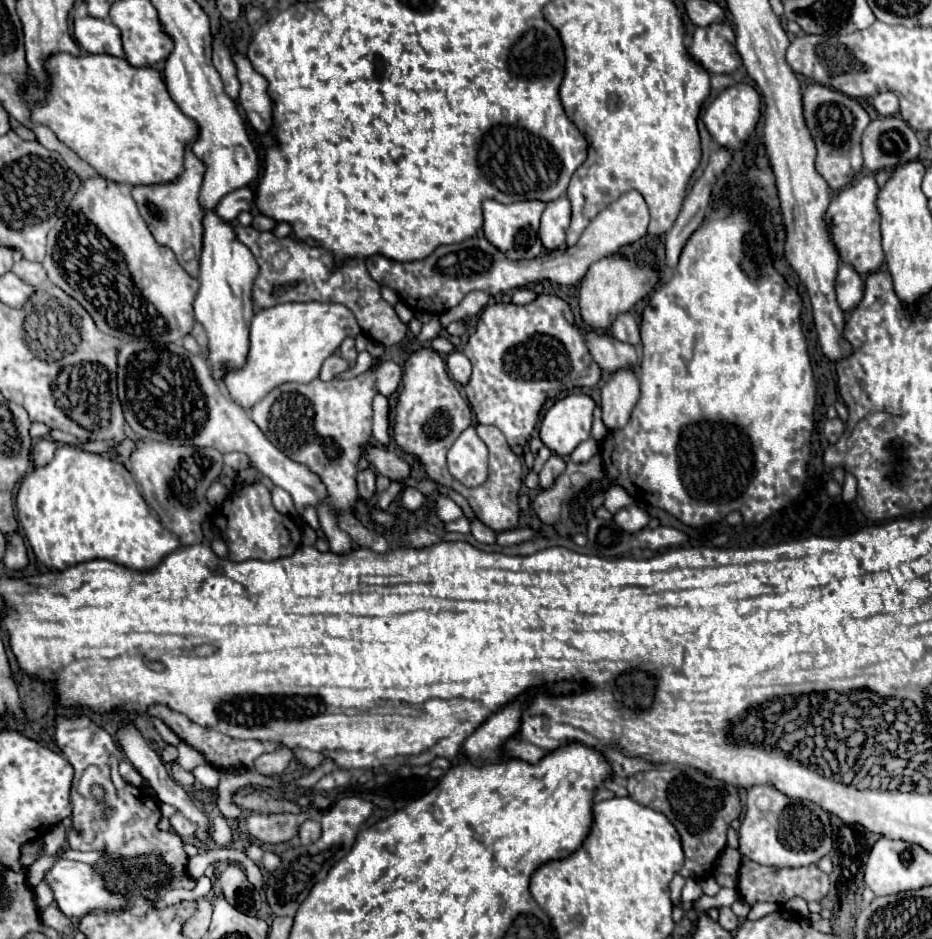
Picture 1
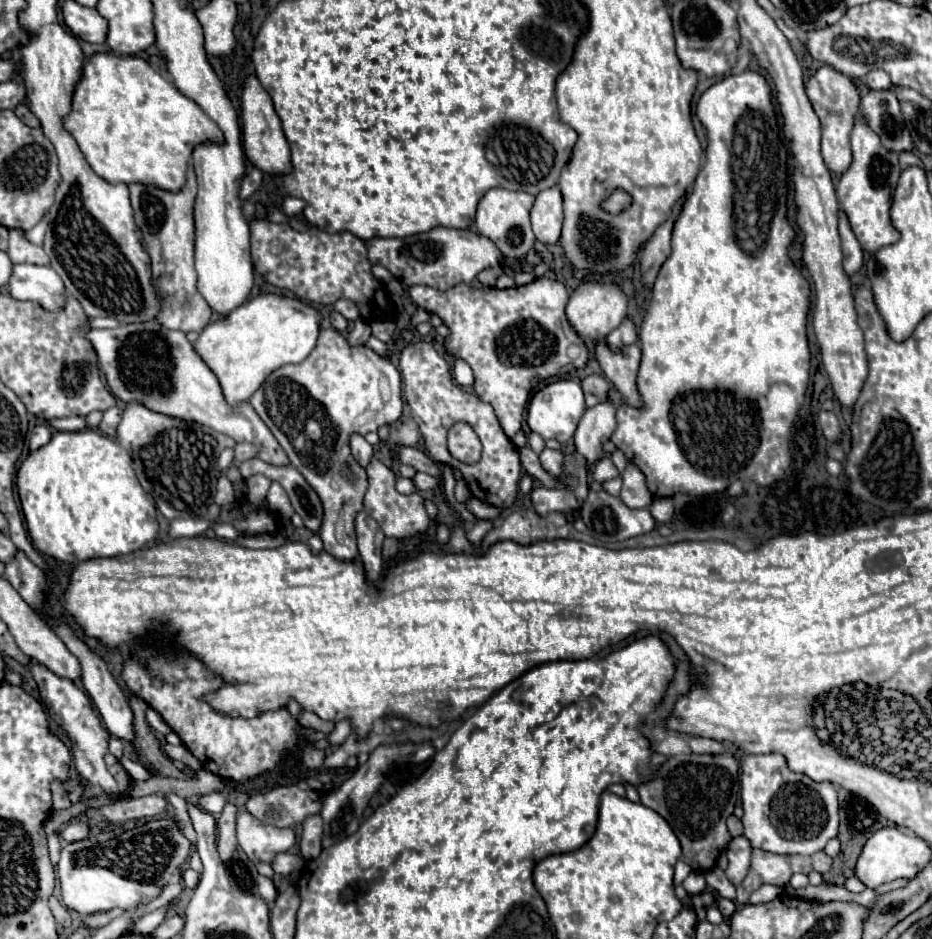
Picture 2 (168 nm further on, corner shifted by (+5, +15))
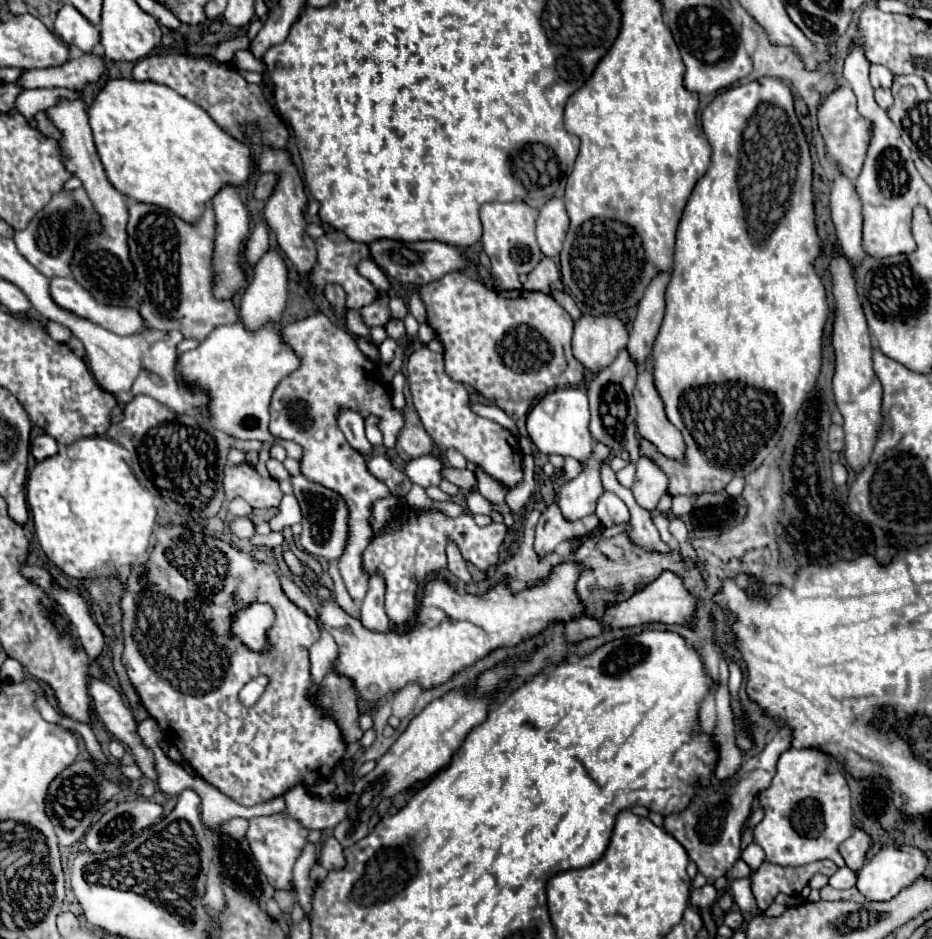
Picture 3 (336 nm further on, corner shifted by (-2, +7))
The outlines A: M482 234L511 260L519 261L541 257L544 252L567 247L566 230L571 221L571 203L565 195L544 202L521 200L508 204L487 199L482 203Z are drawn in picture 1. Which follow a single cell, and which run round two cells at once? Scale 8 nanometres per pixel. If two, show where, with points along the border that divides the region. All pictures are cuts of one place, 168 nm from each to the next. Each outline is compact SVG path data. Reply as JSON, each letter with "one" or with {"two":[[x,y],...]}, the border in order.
{"A":{"two":[[547,203],[541,213],[538,227],[538,239],[545,251]]}}

